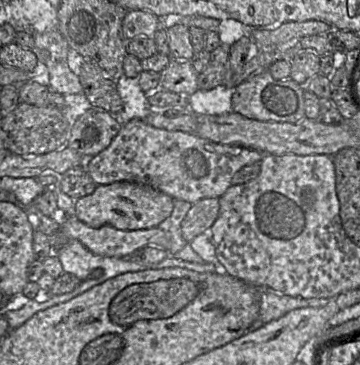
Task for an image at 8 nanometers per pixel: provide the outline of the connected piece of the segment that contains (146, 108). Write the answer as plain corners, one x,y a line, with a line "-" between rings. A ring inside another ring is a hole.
124,75
117,81
117,89
123,102
123,108
115,115
122,124
131,119
145,119
155,108
148,101
148,93
143,91
137,78

